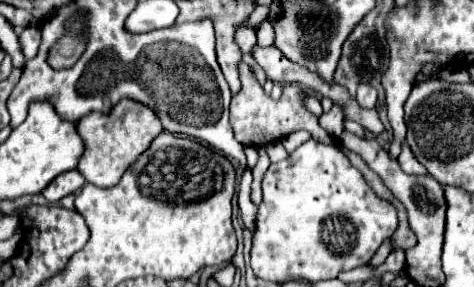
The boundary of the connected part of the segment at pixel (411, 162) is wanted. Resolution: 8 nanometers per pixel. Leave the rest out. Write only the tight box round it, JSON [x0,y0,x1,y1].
[398,142,426,176]

